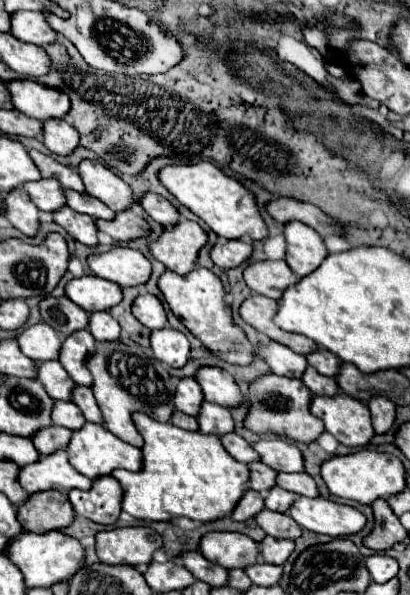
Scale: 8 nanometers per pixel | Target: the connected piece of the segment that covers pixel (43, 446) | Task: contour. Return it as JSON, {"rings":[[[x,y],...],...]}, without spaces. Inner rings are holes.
{"rings":[[[49,426],[49,428],[41,428],[37,430],[31,440],[35,444],[35,448],[41,452],[41,454],[51,454],[55,448],[65,448],[67,446],[67,440],[71,436],[71,430],[69,428],[63,428],[63,426]]]}

